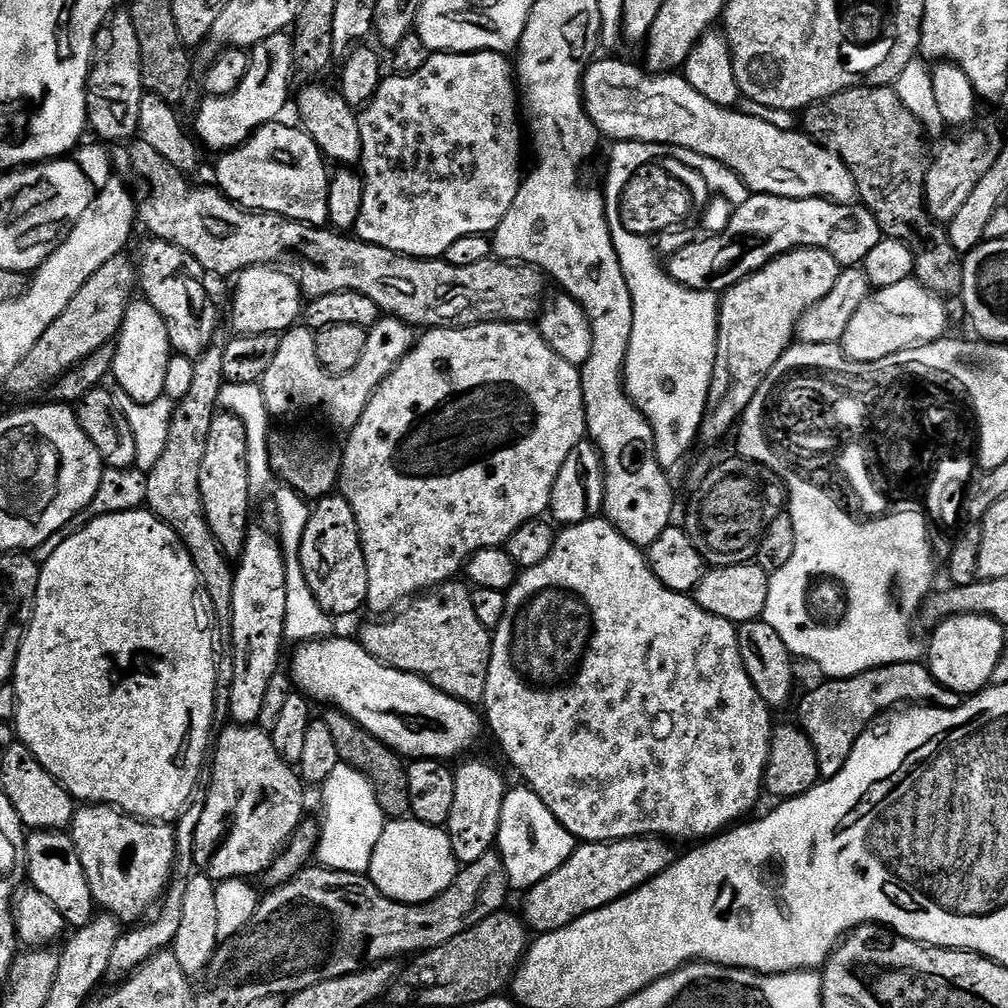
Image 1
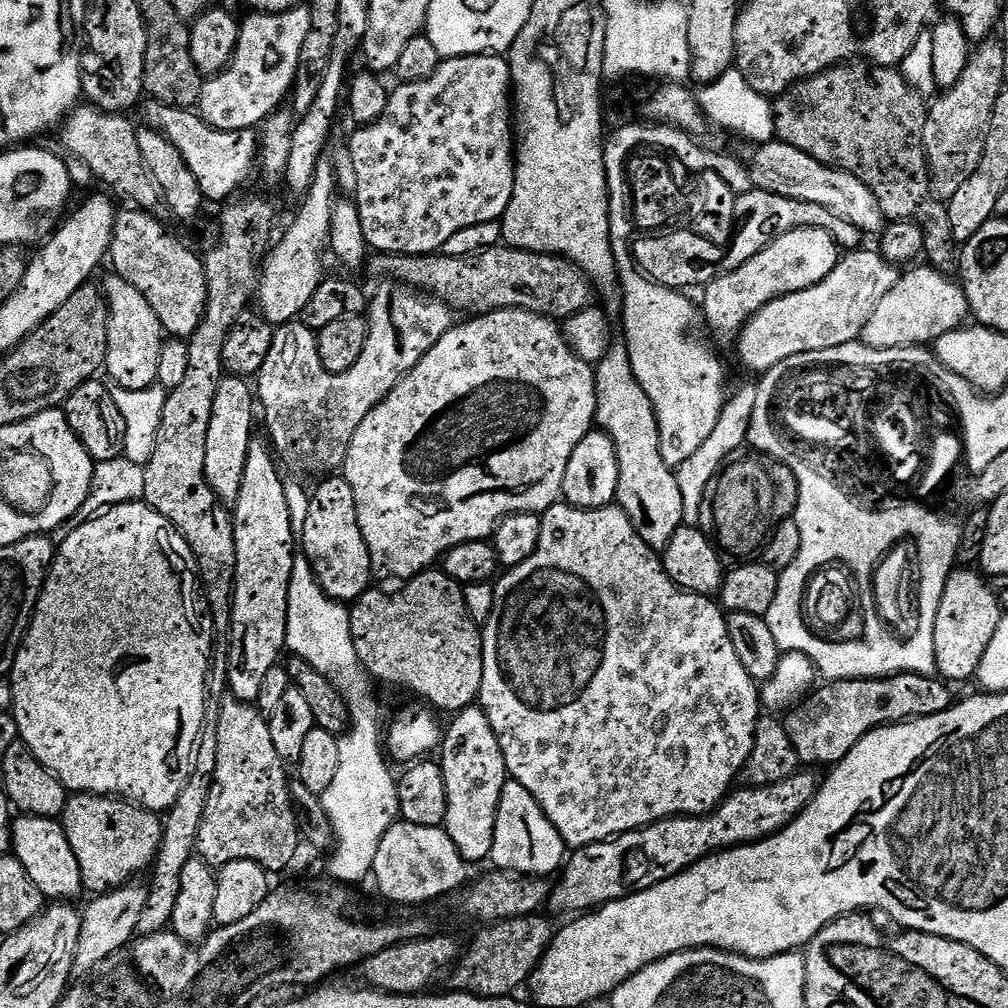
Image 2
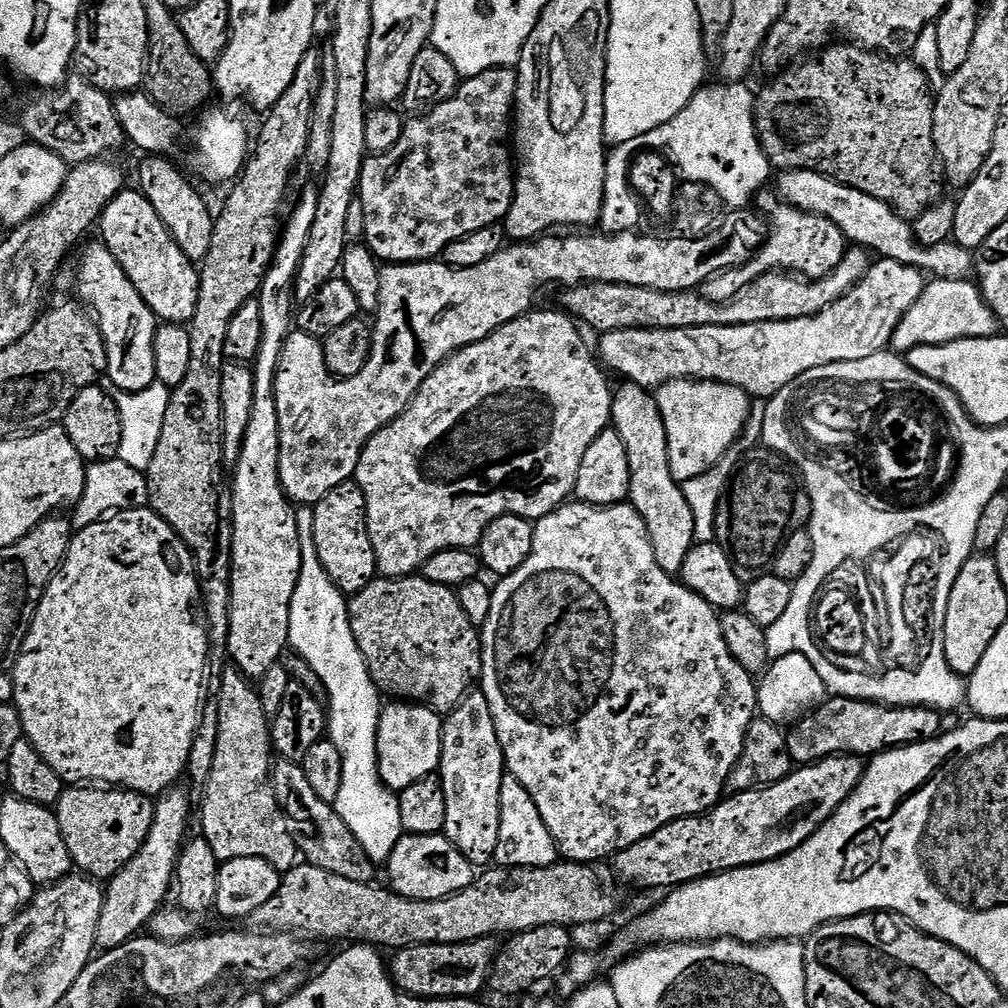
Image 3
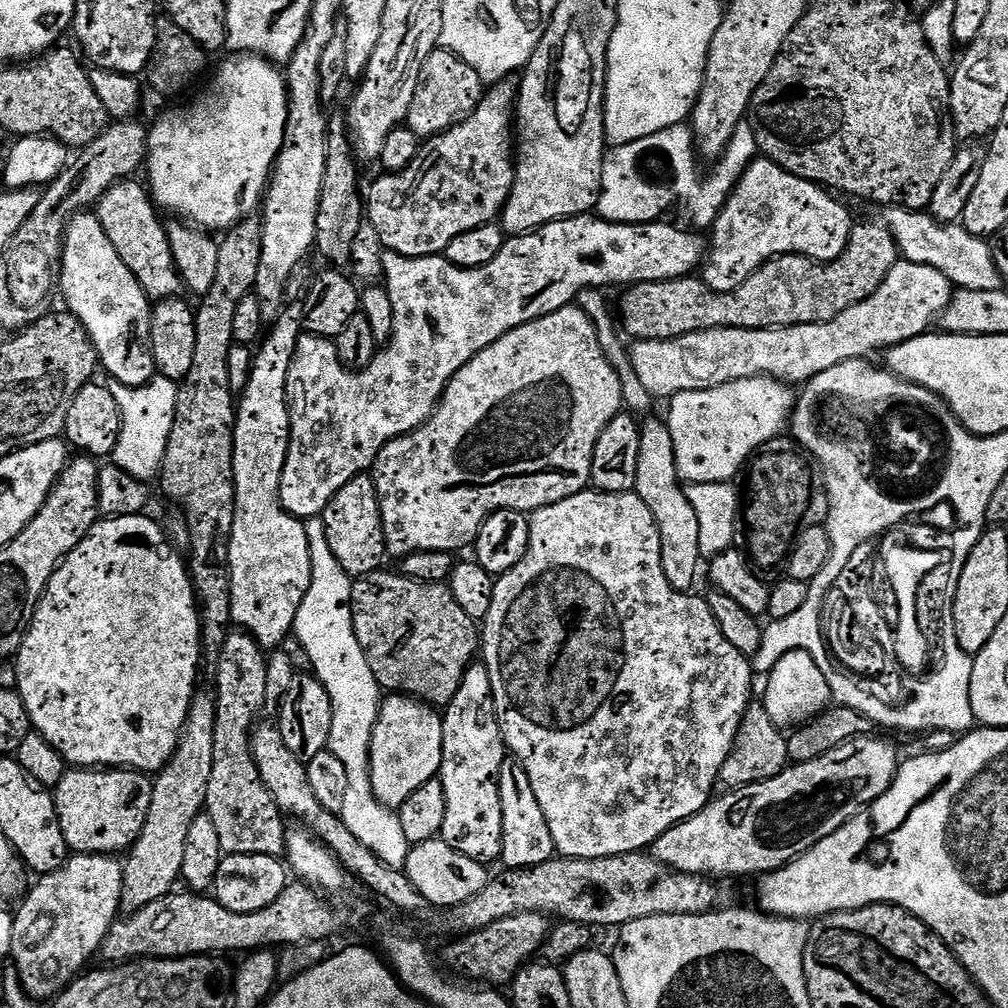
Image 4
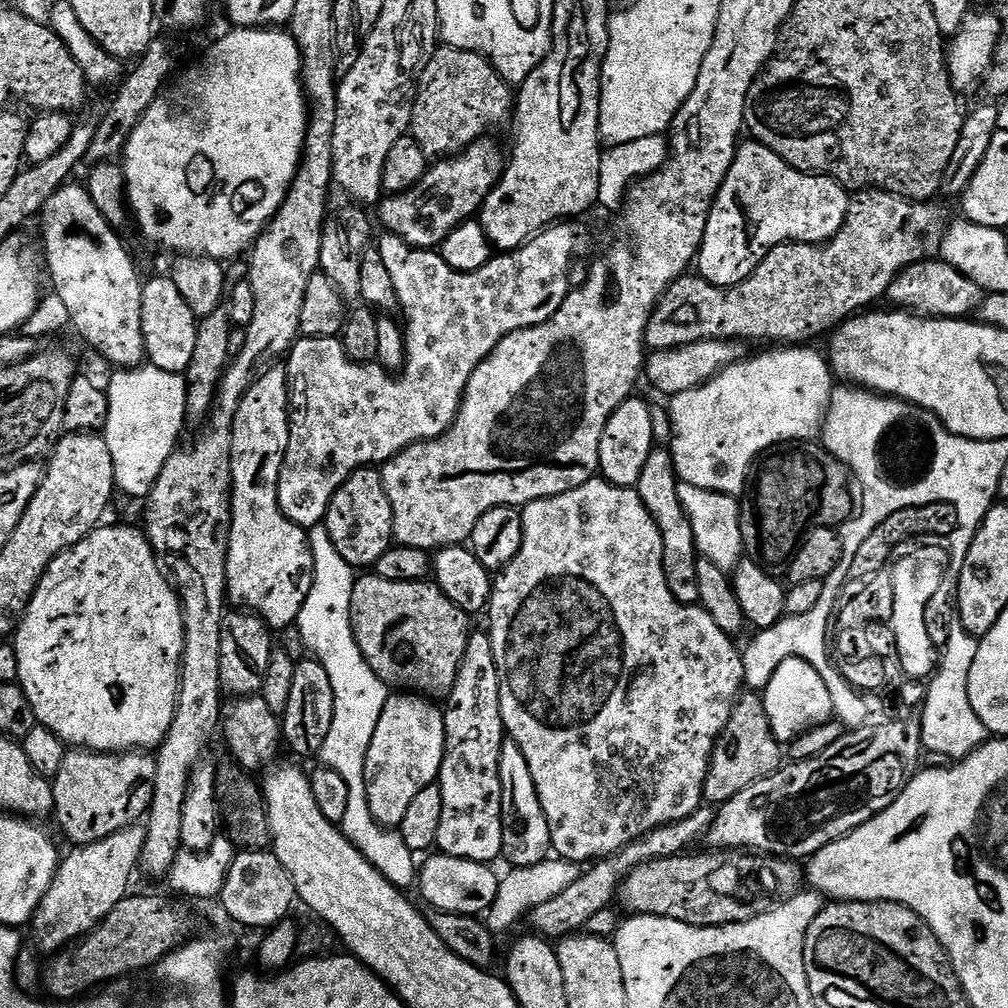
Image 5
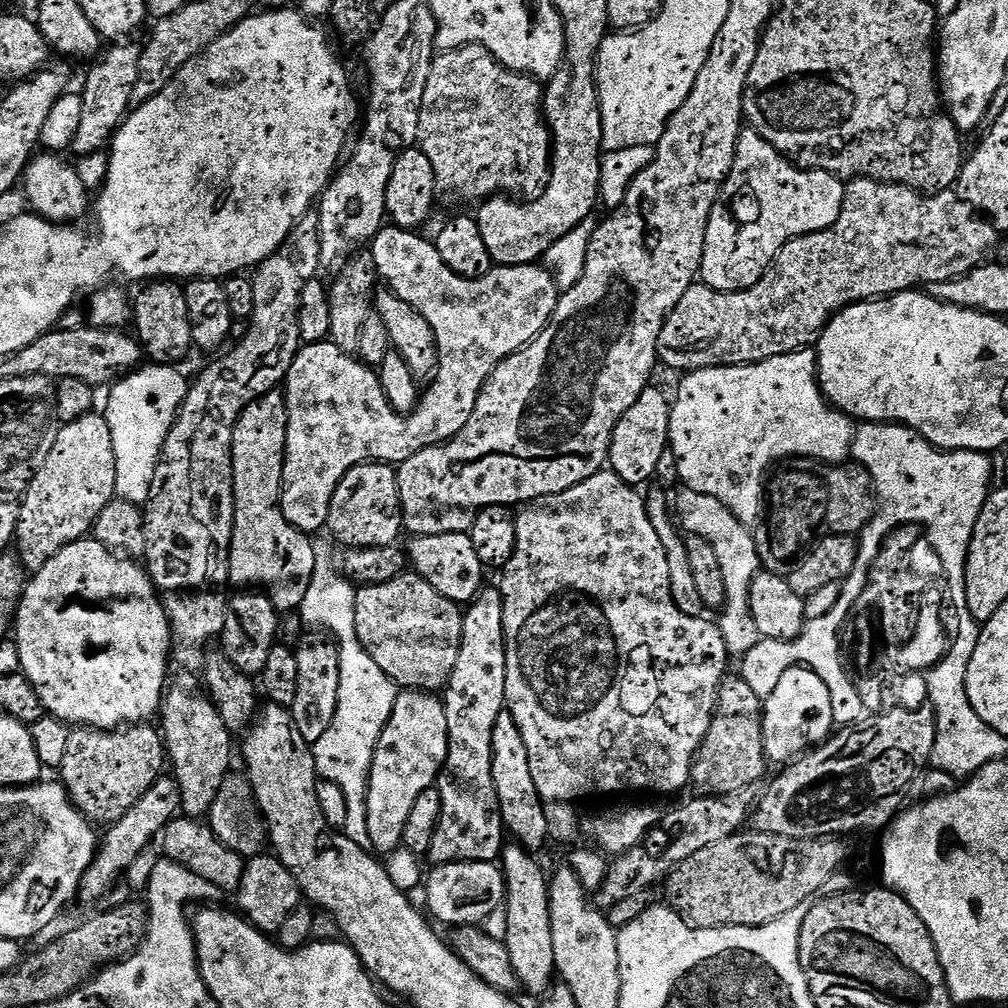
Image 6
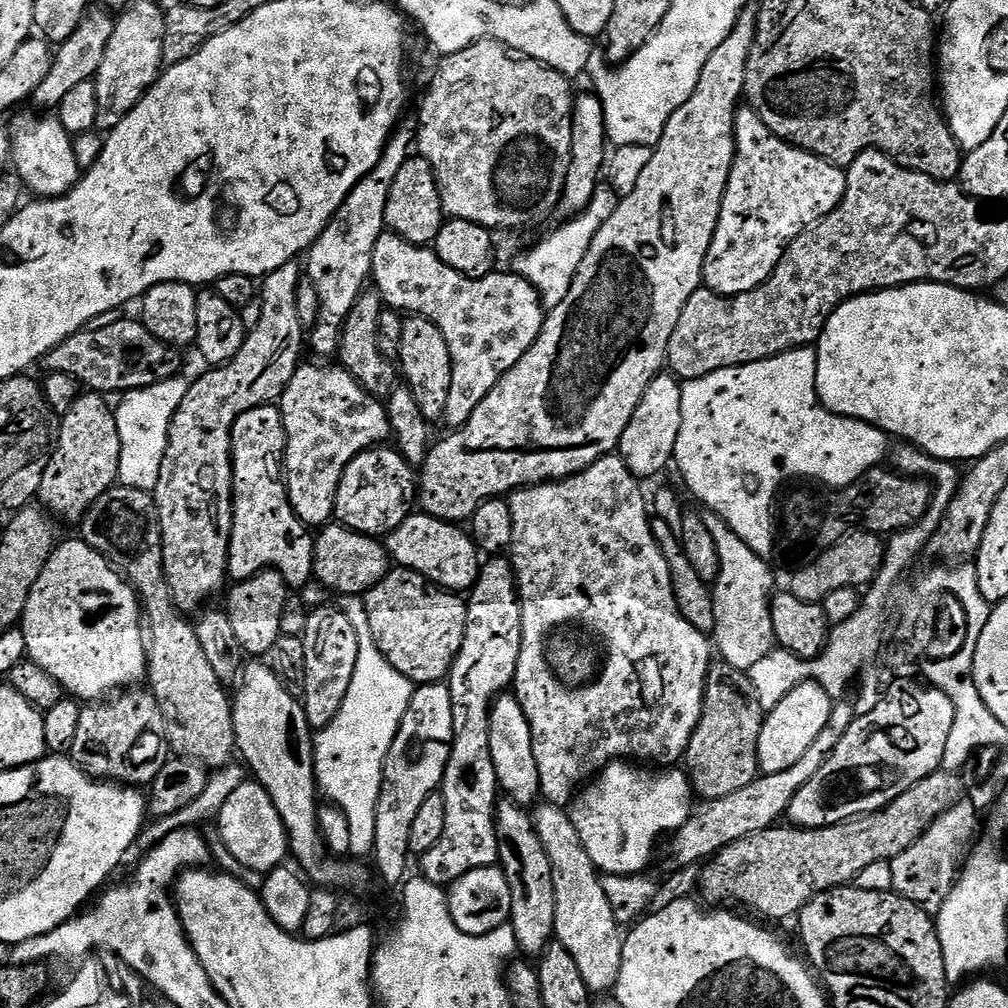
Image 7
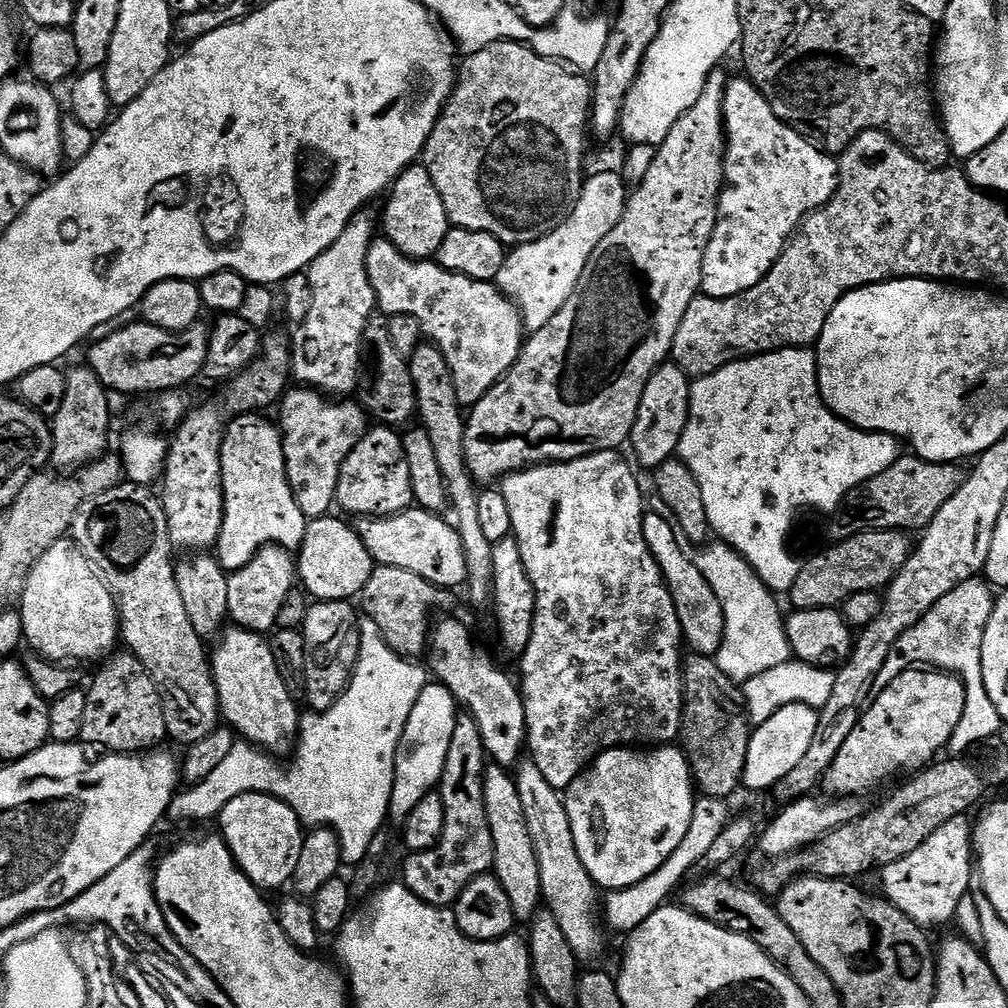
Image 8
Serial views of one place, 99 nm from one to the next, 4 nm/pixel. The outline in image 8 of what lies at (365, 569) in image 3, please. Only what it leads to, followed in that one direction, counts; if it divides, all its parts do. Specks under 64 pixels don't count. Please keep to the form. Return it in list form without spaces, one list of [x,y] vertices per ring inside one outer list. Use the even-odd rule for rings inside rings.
[[[372,426],[361,438],[358,446],[346,458],[340,471],[336,487],[336,504],[341,513],[352,518],[371,518],[374,516],[397,516],[407,508],[413,507],[412,487],[410,486],[410,466],[406,466],[406,454],[401,433],[392,426]]]

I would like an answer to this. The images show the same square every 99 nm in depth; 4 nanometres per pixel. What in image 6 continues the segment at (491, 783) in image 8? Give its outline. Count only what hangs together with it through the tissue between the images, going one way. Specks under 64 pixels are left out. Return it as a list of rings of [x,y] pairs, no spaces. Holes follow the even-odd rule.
[[[505,843],[502,853],[502,871],[504,874],[504,890],[506,893],[506,936],[503,940],[506,950],[510,950],[510,960],[514,962],[515,973],[520,979],[521,989],[530,995],[540,998],[553,987],[558,973],[554,962],[554,934],[552,933],[552,907],[548,901],[549,877],[544,868],[535,860],[533,853],[521,844]]]

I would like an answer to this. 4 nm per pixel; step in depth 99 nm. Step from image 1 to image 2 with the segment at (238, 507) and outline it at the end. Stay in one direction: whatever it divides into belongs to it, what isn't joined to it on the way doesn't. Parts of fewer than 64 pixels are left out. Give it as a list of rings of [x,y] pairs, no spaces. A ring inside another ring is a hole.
[[[225,375],[221,379],[214,396],[214,410],[206,440],[206,478],[216,497],[228,506],[235,505],[240,497],[250,442],[254,439],[252,402],[254,406],[254,388],[245,377]]]

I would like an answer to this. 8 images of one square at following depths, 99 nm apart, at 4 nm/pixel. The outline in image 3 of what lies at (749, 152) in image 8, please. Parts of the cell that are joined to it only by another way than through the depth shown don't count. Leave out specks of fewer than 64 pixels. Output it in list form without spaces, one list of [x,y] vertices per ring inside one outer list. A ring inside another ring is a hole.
[[[768,190],[759,193],[759,202],[759,211],[770,221],[770,231],[763,247],[745,262],[717,272],[705,284],[700,285],[698,291],[707,300],[724,304],[734,298],[738,290],[773,270],[791,270],[803,274],[807,279],[820,279],[844,260],[848,241],[834,222],[827,220],[825,216],[817,216],[815,212],[804,212],[801,208],[795,208],[779,195],[771,196]]]

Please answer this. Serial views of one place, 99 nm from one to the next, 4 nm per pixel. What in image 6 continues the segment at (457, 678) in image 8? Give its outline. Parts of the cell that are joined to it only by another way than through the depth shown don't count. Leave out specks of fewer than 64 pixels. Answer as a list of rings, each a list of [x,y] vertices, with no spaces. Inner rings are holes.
[[[507,714],[498,718],[494,726],[494,786],[498,790],[500,813],[504,819],[507,835],[517,844],[529,850],[537,850],[544,843],[549,843],[550,833],[544,804],[540,800],[538,790],[534,786],[534,778],[530,774],[530,754],[526,754],[526,742],[522,742],[522,734]]]

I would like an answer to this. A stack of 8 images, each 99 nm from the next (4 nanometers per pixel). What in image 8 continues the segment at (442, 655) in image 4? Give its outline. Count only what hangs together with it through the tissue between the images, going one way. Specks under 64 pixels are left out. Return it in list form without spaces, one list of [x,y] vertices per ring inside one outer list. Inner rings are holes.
[[[373,567],[370,582],[366,582],[362,593],[363,615],[378,622],[382,638],[396,653],[405,658],[420,658],[427,653],[430,629],[433,627],[432,611],[444,608],[452,600],[453,593],[410,574],[410,570]]]

